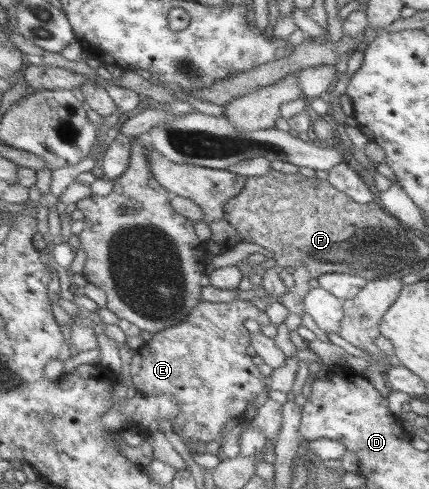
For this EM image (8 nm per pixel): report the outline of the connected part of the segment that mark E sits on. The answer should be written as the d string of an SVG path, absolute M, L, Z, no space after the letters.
M233 299L229 302L199 301L184 321L175 326L156 331L151 340L145 342L138 348L137 356L131 358L130 374L134 388L146 394L170 394L177 401L177 418L173 418L174 432L186 443L194 440L194 444L207 444L218 442L222 444L226 436L225 424L233 418L242 419L243 413L249 404L253 404L263 390L268 392L280 390L291 392L293 381L297 374L297 362L287 362L283 365L283 372L273 371L270 376L264 376L253 363L247 353L251 344L250 332L246 329L244 322L247 319L256 320L262 328L262 333L272 338L277 334L277 325L274 325L265 311L260 311L253 303L245 299Z

